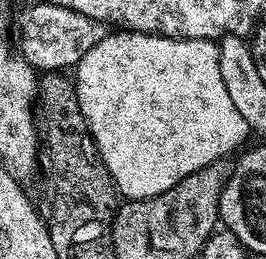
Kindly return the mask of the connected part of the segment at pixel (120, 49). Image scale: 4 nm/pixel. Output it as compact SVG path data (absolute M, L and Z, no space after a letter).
M111 32L101 44L93 44L85 56L81 56L78 66L73 70L73 81L77 100L81 104L81 110L87 121L87 131L91 133L91 139L99 150L99 159L105 164L105 168L111 174L116 191L124 199L138 200L140 198L155 198L167 190L172 190L185 176L189 176L198 170L204 170L209 164L216 162L218 158L227 158L236 153L237 146L242 147L249 135L249 127L245 116L237 112L229 91L225 89L225 80L221 78L221 64L219 63L218 41L210 38L164 38L161 34L141 34L138 32Z

